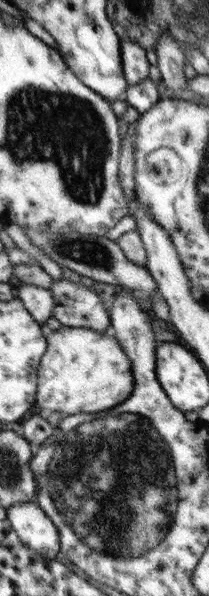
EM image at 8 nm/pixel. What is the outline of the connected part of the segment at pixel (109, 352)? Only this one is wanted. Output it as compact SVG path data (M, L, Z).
M61 326L57 330L47 330L46 340L47 349L42 355L37 372L36 400L33 409L28 414L40 413L47 417L52 412L58 411L62 417L66 417L78 412L100 412L112 409L132 395L135 384L134 376L132 376L132 362L124 354L110 326L104 331Z

